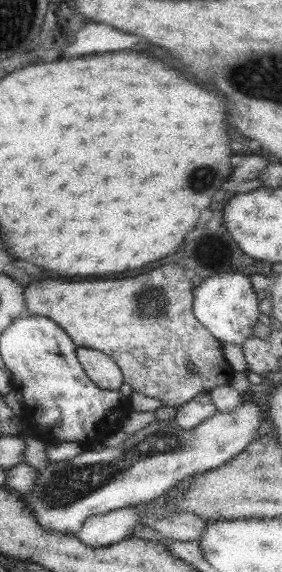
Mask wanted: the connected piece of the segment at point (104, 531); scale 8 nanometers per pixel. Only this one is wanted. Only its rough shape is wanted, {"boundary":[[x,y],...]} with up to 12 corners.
{"boundary":[[124,507],[90,517],[74,536],[98,548],[126,539],[140,526]]}

